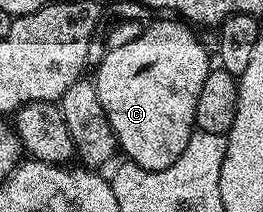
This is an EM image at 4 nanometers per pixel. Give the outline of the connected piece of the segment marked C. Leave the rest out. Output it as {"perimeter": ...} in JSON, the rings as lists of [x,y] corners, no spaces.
{"perimeter":[[[184,21],[176,23],[147,24],[148,31],[140,35],[140,39],[128,39],[124,47],[109,50],[94,67],[94,84],[98,101],[101,102],[104,115],[108,118],[119,150],[131,162],[137,163],[147,171],[161,171],[163,167],[172,164],[173,159],[180,156],[180,151],[186,149],[190,129],[196,125],[196,94],[202,90],[202,81],[206,74],[204,67],[204,51],[196,47],[196,35]]]}

